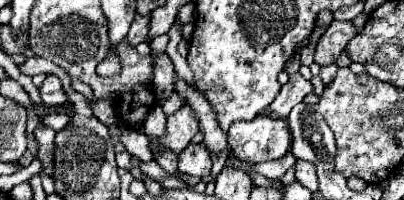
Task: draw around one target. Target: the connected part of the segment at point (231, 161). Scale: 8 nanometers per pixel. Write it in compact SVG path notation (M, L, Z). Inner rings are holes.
M289 152L285 157L279 160L263 163L251 163L242 161L236 157L229 157L225 162L225 166L233 166L236 168L243 167L248 174L258 173L268 179L280 180L286 171L295 164L295 162L296 158L291 152Z

